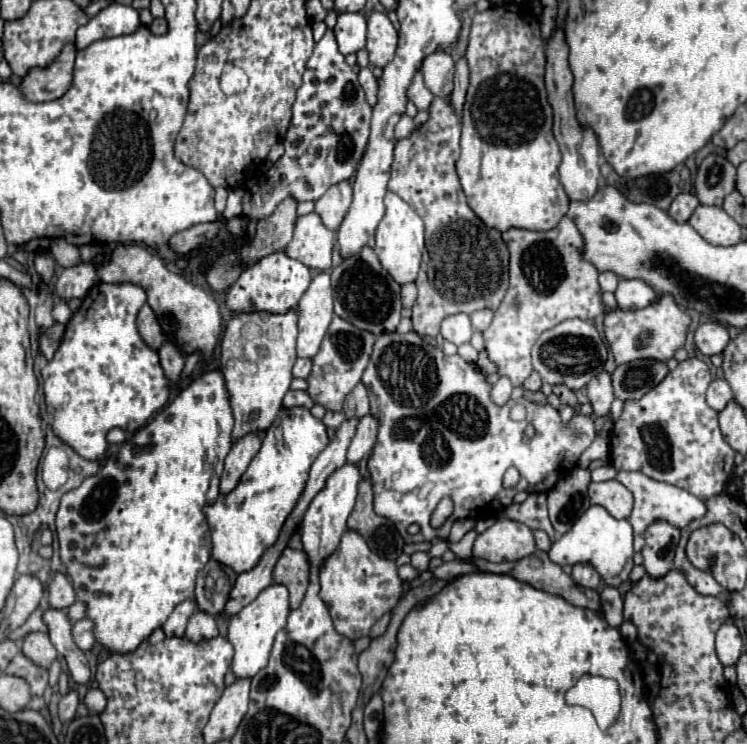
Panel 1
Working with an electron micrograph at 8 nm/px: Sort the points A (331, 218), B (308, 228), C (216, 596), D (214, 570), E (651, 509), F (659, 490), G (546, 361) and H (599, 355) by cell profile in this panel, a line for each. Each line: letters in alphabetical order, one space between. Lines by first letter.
A
B
C D
E F
G H

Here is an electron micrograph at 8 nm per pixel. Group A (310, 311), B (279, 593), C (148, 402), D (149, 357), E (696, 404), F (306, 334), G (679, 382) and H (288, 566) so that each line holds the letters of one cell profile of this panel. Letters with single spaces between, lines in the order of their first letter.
A F
B
C D
E G
H

